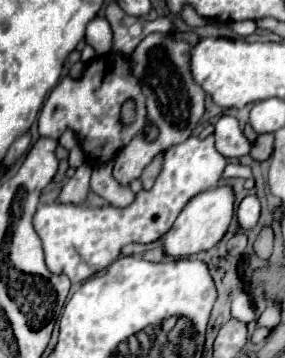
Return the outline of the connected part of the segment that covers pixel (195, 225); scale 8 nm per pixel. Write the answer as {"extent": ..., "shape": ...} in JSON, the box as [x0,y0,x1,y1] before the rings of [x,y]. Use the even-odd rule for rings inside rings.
{"extent":[164,186,234,258],"shape":[[[216,186],[216,188],[196,194],[182,208],[174,226],[164,236],[164,252],[172,258],[180,258],[180,256],[190,256],[190,254],[210,250],[226,234],[226,230],[232,222],[232,216],[234,216],[234,192],[230,186]]]}

